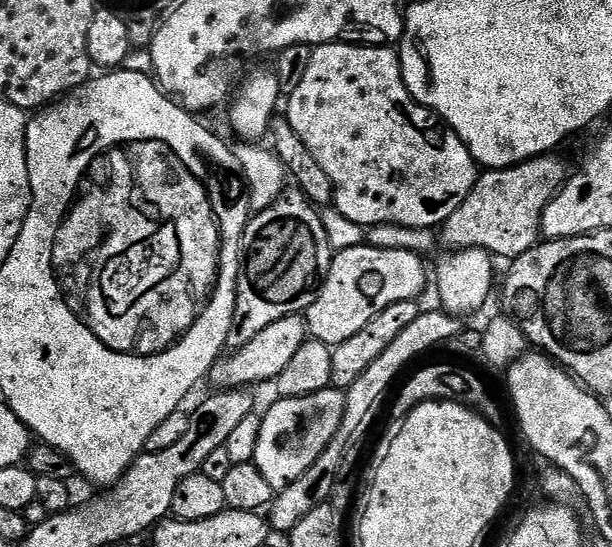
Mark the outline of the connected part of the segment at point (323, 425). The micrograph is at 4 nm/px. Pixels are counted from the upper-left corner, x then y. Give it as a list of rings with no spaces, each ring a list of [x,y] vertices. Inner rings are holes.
[[[331,387],[324,391],[316,391],[316,395],[284,397],[275,400],[275,405],[267,413],[261,414],[260,439],[256,443],[256,455],[252,464],[264,475],[264,479],[268,479],[268,483],[272,483],[275,491],[281,491],[296,483],[296,479],[300,479],[300,475],[304,475],[316,463],[316,459],[328,447],[344,419],[345,401],[345,392]]]

